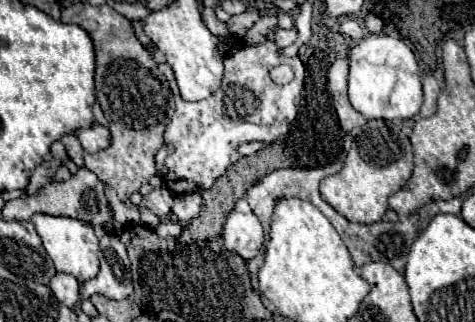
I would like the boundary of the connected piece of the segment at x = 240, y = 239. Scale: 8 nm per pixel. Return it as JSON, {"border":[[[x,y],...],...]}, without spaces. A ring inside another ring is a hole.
{"border":[[[237,211],[229,213],[223,227],[223,245],[229,251],[241,255],[243,259],[253,259],[263,249],[263,241],[265,233],[257,215],[245,215]]]}

